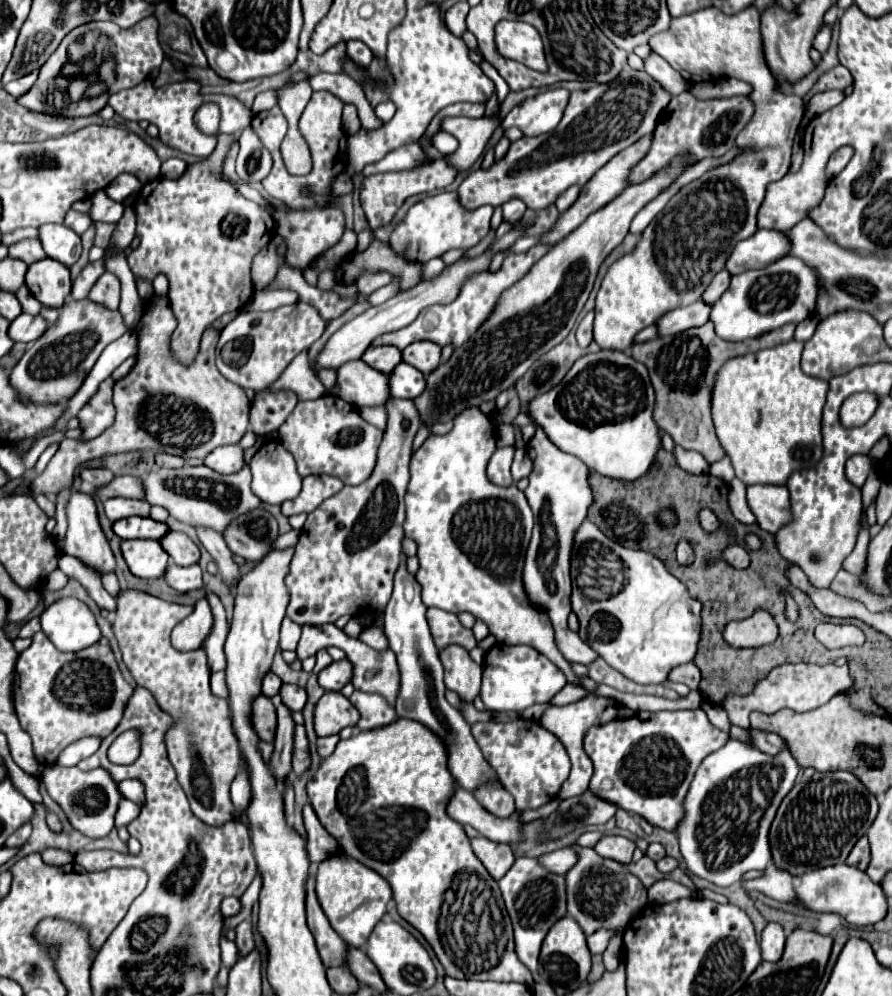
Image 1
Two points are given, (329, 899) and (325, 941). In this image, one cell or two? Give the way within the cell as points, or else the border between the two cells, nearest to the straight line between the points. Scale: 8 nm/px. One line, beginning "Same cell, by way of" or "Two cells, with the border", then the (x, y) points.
Two cells, with the border (316, 865), (315, 890), (318, 901), (332, 929), (349, 946)

